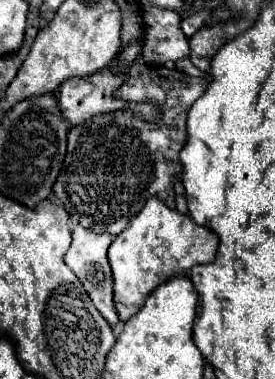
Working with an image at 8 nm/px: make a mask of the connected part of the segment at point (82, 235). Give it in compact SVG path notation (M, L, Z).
M76 225L72 229L72 245L66 251L64 261L74 271L74 275L82 281L82 285L84 285L86 293L90 295L92 303L96 305L96 309L114 327L118 323L118 313L112 305L112 271L110 271L110 263L108 263L108 255L106 255L112 239L114 239L114 235L110 235L110 233L92 233L90 229L84 229L84 227Z

